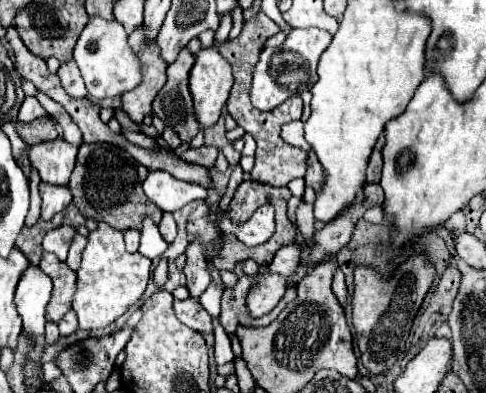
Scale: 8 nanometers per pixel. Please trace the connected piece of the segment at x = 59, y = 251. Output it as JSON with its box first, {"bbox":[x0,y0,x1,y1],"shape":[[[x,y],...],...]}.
{"bbox":[44,224,76,260],"shape":[[[64,224],[60,228],[54,228],[50,230],[46,236],[44,236],[44,252],[54,252],[60,260],[66,260],[68,256],[68,248],[72,244],[72,238],[76,234],[76,228],[70,226],[70,224]]]}

